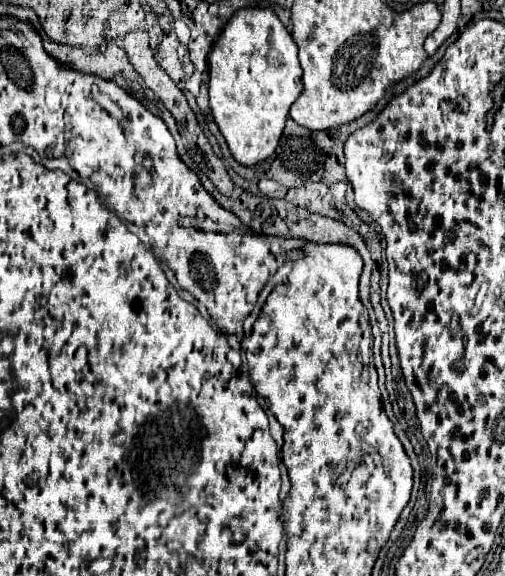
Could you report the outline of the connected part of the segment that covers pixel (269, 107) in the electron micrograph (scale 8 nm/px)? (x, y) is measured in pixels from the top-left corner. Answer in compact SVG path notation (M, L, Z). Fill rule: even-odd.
M259 6L237 10L211 50L209 104L213 120L239 164L253 166L275 152L289 106L301 88L297 46L275 12Z

